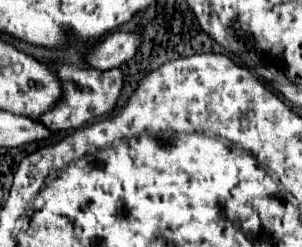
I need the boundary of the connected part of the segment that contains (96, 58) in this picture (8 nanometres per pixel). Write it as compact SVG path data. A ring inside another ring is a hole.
M115 31L107 35L99 45L95 45L87 55L87 63L95 69L113 69L121 67L129 59L135 57L137 49L141 45L141 33L121 33Z

